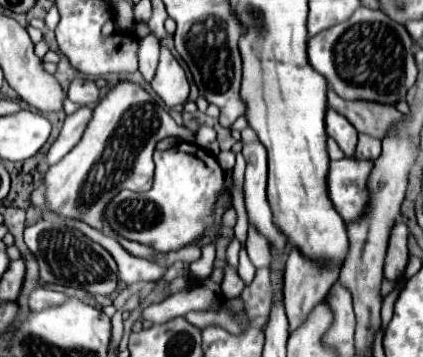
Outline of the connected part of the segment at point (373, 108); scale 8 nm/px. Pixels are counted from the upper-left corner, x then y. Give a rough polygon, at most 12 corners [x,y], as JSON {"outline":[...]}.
{"outline":[[328,89],[340,109],[358,133],[378,139],[404,115],[394,105],[346,101]]}

